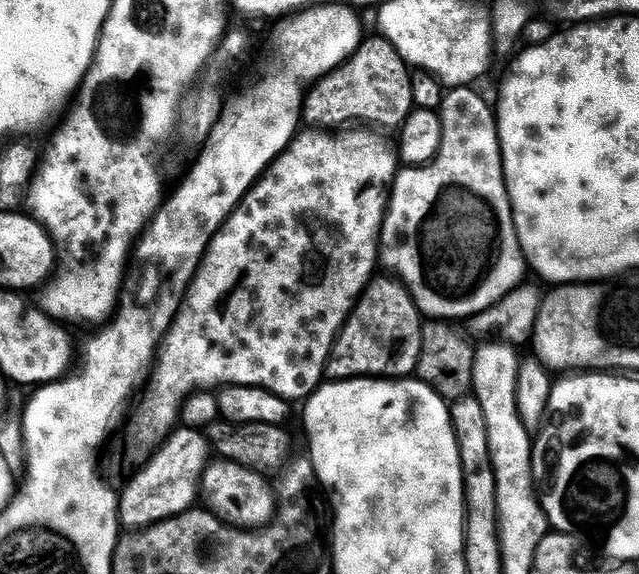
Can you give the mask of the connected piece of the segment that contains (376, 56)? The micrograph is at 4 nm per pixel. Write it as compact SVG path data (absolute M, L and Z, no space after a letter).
M364 38L358 49L340 67L315 80L303 100L302 118L306 122L308 119L311 122L308 124L317 129L338 128L345 119L365 119L369 125L398 129L417 103L415 91L411 88L410 73L409 64L388 39Z

